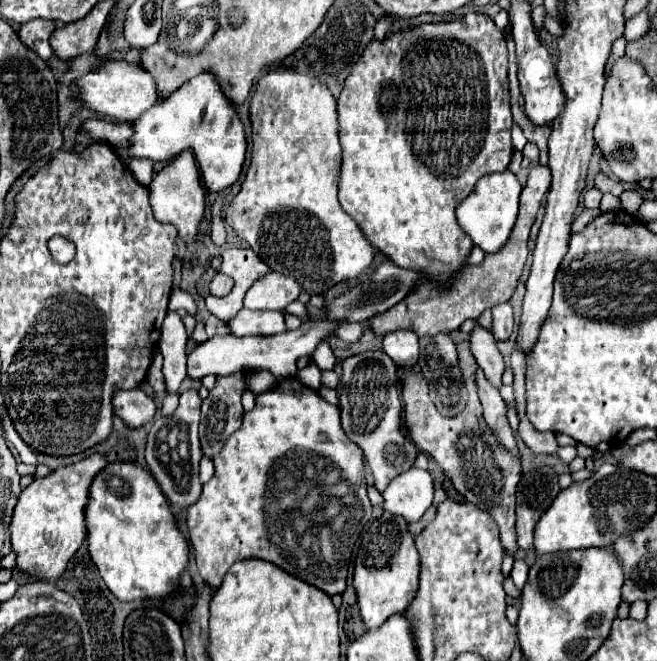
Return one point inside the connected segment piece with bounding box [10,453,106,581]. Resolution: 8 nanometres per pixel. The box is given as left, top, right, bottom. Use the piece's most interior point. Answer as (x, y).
(47, 528)

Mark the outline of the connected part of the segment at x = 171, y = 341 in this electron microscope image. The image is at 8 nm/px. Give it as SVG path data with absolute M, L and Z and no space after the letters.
M170 311L162 325L162 335L158 341L158 349L164 357L164 381L166 393L174 395L180 389L180 383L186 377L186 343L188 335L184 331L184 323L178 313Z

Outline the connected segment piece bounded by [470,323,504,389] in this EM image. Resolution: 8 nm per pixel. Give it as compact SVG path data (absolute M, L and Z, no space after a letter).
M476 323L470 333L470 351L476 357L476 363L488 375L488 381L500 389L502 373L504 373L504 359L496 347L496 341L492 339L492 333L484 329L480 323Z

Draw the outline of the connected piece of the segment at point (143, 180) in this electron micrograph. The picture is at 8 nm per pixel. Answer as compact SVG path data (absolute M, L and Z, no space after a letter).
M134 159L134 161L130 161L128 163L128 167L130 167L130 171L132 171L132 175L136 177L136 181L140 183L140 185L148 185L150 181L152 181L152 175L154 175L154 171L152 171L152 161L148 161L148 159Z

